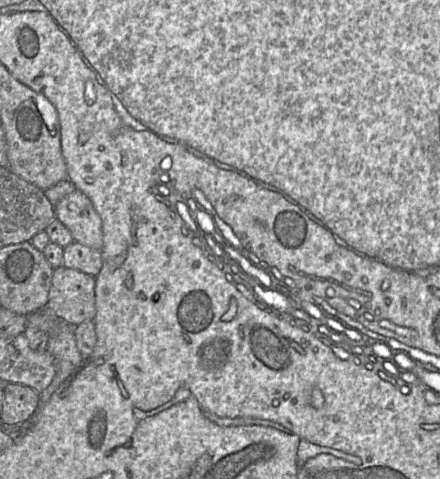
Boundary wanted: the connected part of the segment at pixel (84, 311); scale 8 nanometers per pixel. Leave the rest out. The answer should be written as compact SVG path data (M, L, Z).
M64 266L54 269L46 308L71 326L93 321L95 277Z

